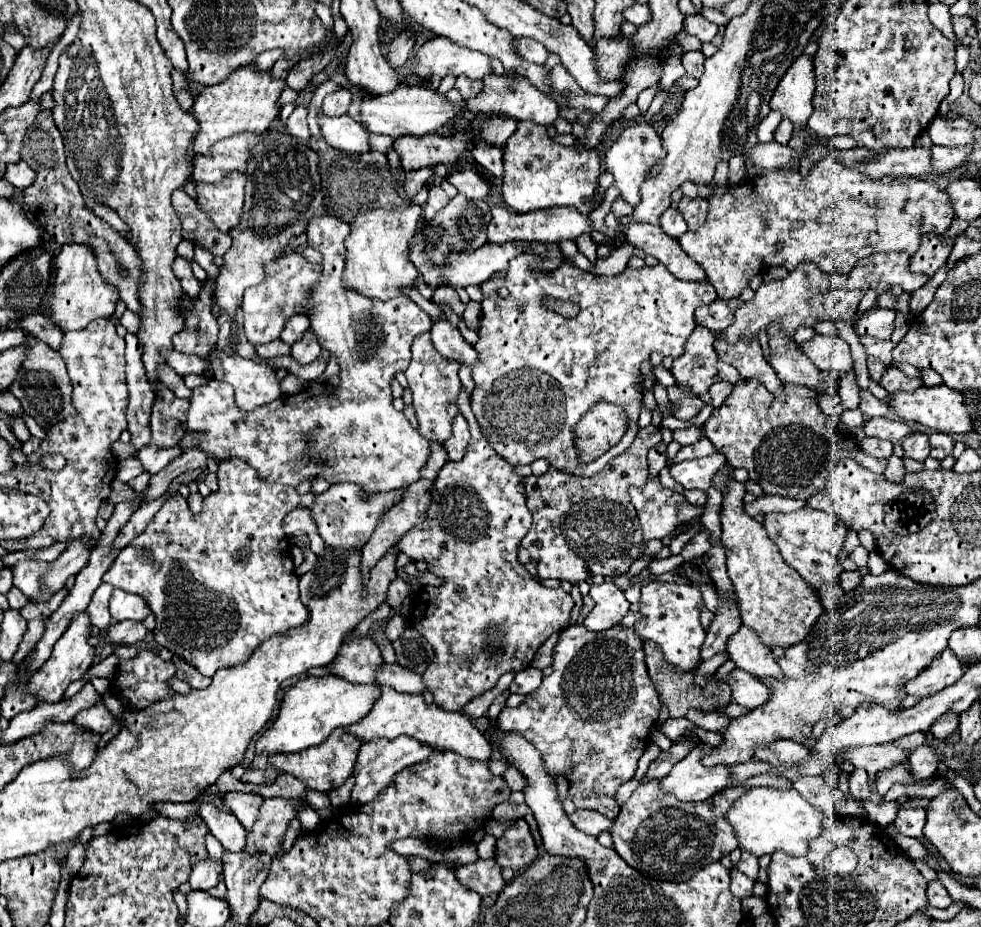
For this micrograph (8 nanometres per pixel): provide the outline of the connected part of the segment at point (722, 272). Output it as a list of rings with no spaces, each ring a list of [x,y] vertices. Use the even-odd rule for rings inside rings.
[[[831,156],[821,158],[807,178],[799,172],[771,172],[767,176],[757,176],[755,188],[751,184],[711,188],[715,190],[715,196],[709,200],[707,222],[697,232],[685,232],[679,238],[679,244],[699,266],[703,266],[719,298],[737,298],[763,266],[785,266],[787,270],[793,270],[799,262],[811,260],[825,272],[847,274],[861,258],[873,252],[895,250],[915,254],[923,234],[945,234],[955,218],[949,198],[933,184],[917,178],[871,180],[853,168],[843,168]]]

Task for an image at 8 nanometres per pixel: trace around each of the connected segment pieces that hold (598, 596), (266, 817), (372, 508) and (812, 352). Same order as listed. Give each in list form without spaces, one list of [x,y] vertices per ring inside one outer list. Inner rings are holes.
[[[613,582],[593,584],[589,594],[595,600],[595,608],[583,622],[587,630],[601,632],[601,630],[609,630],[609,628],[621,624],[621,620],[629,612],[631,604]]]
[[[265,798],[261,806],[261,814],[257,816],[257,826],[247,832],[247,854],[269,854],[277,856],[287,824],[295,818],[295,806],[299,800],[283,800],[283,798]]]
[[[345,482],[345,484],[335,484],[327,492],[315,496],[309,510],[311,518],[317,524],[319,536],[329,548],[361,548],[371,538],[381,514],[389,506],[393,506],[399,498],[401,498],[399,490],[367,496],[359,486]]]
[[[815,334],[811,340],[799,344],[801,352],[805,352],[811,362],[821,370],[835,370],[845,374],[853,368],[853,358],[849,352],[849,344],[841,338]]]

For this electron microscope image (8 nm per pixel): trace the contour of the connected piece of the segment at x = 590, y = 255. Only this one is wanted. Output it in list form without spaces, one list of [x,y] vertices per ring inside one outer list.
[[[585,233],[576,240],[576,244],[581,253],[583,253],[591,262],[597,259],[597,244],[593,241],[590,233]]]

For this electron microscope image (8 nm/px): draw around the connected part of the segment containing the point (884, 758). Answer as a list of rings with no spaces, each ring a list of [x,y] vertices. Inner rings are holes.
[[[891,742],[877,744],[877,746],[859,746],[859,748],[853,748],[853,750],[849,750],[845,754],[845,762],[853,764],[855,768],[863,768],[863,770],[869,772],[871,788],[873,790],[875,790],[873,778],[875,778],[875,772],[877,770],[885,770],[885,768],[899,766],[899,764],[907,762],[907,758],[909,758],[909,752],[897,748]],[[857,752],[859,752],[859,762],[851,762],[851,760],[857,760]]]

